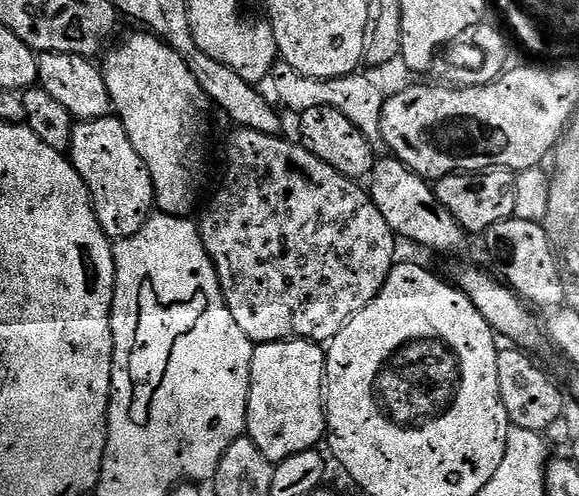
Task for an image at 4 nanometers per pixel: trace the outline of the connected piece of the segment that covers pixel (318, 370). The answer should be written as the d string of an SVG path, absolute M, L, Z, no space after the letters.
M284 339L281 343L257 343L253 346L246 435L254 441L254 445L258 445L258 449L262 449L262 457L274 465L286 461L286 457L294 457L294 453L313 450L317 446L316 442L325 438L325 358L325 348L311 339Z

